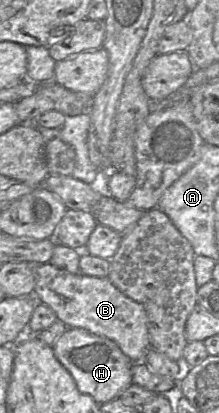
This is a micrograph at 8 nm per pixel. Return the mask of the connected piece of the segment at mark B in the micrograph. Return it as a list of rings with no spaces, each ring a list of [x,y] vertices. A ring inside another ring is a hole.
[[[50,263],[33,265],[33,272],[35,278],[34,298],[37,302],[50,307],[56,313],[58,320],[62,321],[68,328],[85,329],[114,341],[133,363],[145,362],[145,356],[151,349],[151,345],[147,314],[140,303],[121,293],[107,277],[92,277],[82,273],[71,274]]]

